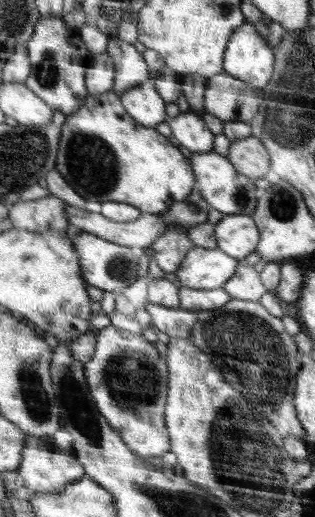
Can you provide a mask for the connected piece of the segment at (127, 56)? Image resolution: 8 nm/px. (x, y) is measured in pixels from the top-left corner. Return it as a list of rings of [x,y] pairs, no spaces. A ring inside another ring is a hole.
[[[117,37],[110,38],[106,54],[116,62],[116,78],[112,90],[117,95],[120,96],[152,78],[147,60],[131,43],[123,42]]]

